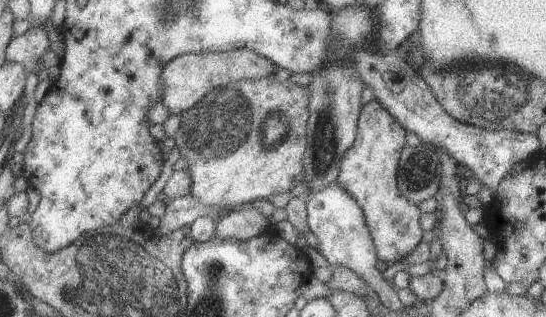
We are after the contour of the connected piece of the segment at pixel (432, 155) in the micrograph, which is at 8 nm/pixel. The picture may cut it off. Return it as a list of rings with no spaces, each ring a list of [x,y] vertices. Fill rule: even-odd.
[[[431,143],[404,147],[397,168],[398,190],[412,204],[434,197],[439,189],[443,168]]]

